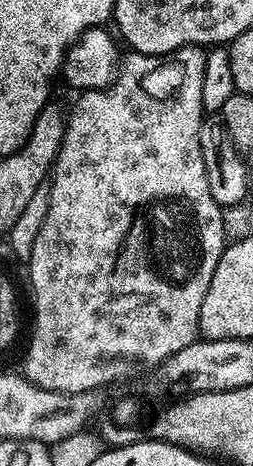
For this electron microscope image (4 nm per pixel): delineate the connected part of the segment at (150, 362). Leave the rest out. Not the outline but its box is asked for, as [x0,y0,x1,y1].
[24,46,228,392]

